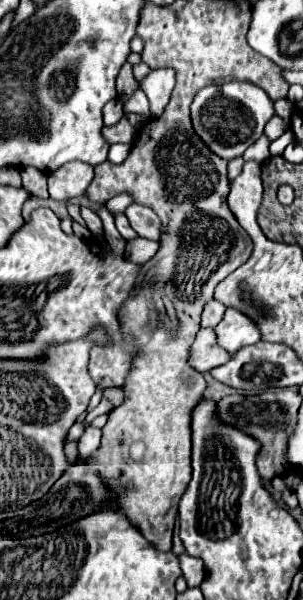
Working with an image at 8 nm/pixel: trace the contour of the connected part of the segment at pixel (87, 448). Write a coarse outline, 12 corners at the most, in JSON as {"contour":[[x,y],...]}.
{"contour":[[87,426],[77,442],[85,460],[99,446],[101,430]]}

